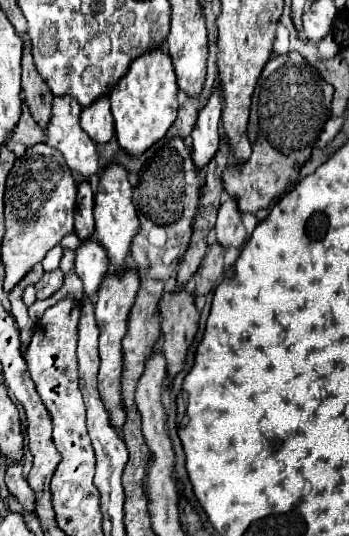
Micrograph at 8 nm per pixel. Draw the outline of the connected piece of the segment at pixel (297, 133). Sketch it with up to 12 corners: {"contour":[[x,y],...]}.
{"contour":[[301,53],[271,55],[251,103],[245,163],[223,171],[223,247],[243,213],[311,157],[333,87]]}

